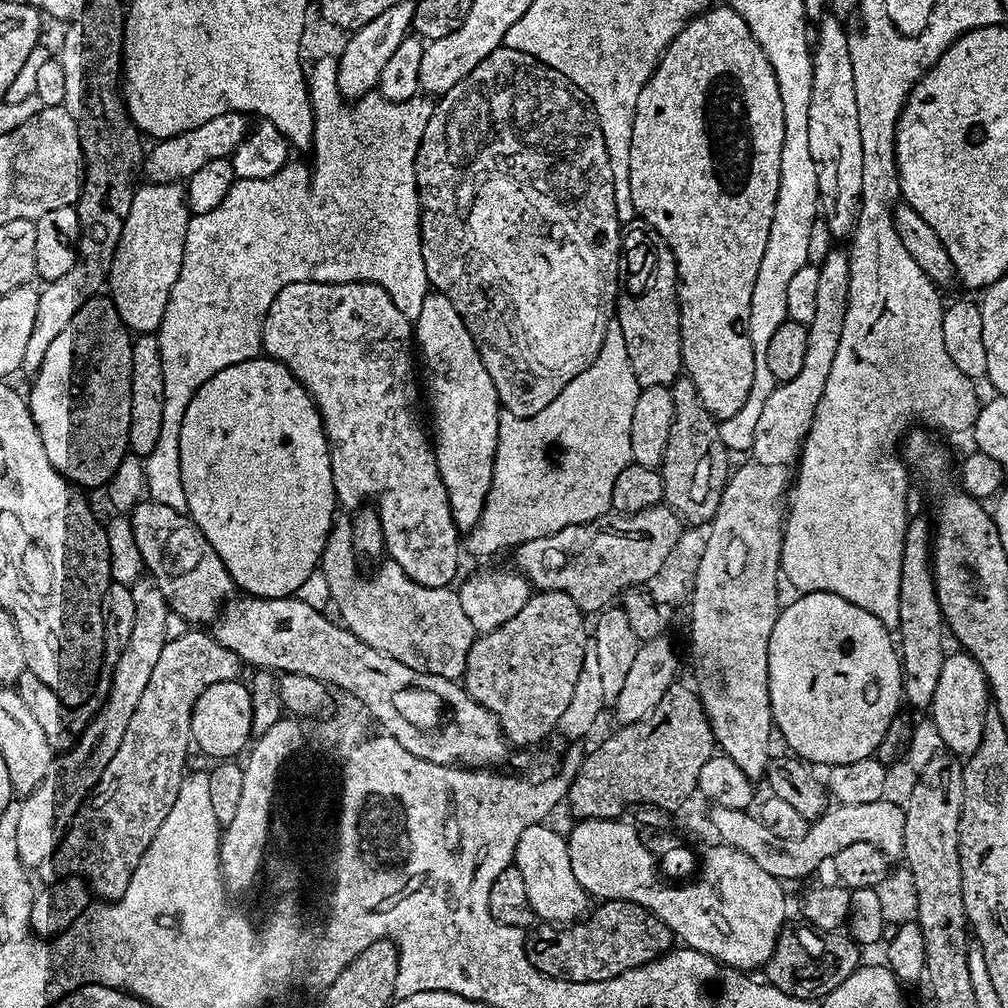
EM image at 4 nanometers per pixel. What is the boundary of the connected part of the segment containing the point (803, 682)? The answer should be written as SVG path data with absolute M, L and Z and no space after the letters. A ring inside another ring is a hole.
M806 592L795 597L793 604L785 603L781 607L779 616L774 622L774 630L770 634L768 643L768 689L770 690L770 706L772 707L772 722L775 731L789 744L791 751L799 759L813 765L831 766L833 764L845 764L846 762L858 762L867 756L875 756L876 748L882 742L886 730L892 720L897 719L896 712L902 708L904 687L900 677L900 654L894 643L894 636L890 629L883 624L874 614L862 610L862 606L854 606L854 602L846 602L846 598L838 598L838 594L829 592Z

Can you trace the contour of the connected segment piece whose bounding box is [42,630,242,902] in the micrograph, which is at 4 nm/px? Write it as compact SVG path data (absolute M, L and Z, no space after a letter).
M190 630L186 634L182 634L182 638L174 638L165 644L162 655L159 656L158 663L154 666L154 674L150 674L150 682L146 682L146 690L142 690L142 699L138 701L138 706L134 706L134 715L130 718L130 726L126 726L126 738L122 738L122 746L118 746L118 754L114 754L114 758L110 758L110 766L106 766L106 770L102 770L102 778L98 778L98 782L92 788L88 799L76 811L76 816L72 819L71 824L68 825L58 850L44 865L42 869L43 875L52 876L53 881L62 880L65 876L83 876L88 882L89 889L97 897L103 898L108 902L119 900L123 896L126 886L142 858L142 854L150 846L154 834L158 834L158 826L162 826L162 822L166 819L166 814L170 814L170 809L174 807L174 798L178 798L178 786L183 782L186 775L184 759L188 756L188 744L190 748L190 741L192 740L192 711L196 705L196 699L203 694L206 688L214 686L218 682L240 680L242 676L240 668L242 669L242 662L238 658L238 654L234 654L234 650L228 650L226 646L219 644L211 634L204 630Z

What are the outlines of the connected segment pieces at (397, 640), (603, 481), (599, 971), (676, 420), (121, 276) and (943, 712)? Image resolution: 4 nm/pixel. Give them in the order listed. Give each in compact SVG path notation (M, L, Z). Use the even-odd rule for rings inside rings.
M337 513L333 519L326 546L320 555L318 570L322 574L329 596L334 600L338 610L337 617L348 632L366 642L372 649L384 652L386 655L409 666L410 669L434 674L448 679L463 677L466 658L470 646L473 645L478 633L466 610L462 607L459 593L453 587L426 587L414 581L406 574L398 562L391 558L383 559L381 566L370 577L358 574L359 557L353 545L353 519L347 513Z
M613 318L608 323L606 338L602 342L602 350L598 350L598 358L594 358L592 365L586 370L582 370L582 374L578 374L578 378L574 378L574 382L566 385L562 390L562 394L558 394L558 398L554 398L554 402L550 402L550 406L546 406L546 410L542 410L533 416L515 416L509 412L501 411L500 425L498 426L498 446L496 447L490 490L488 491L488 497L478 522L467 533L467 551L469 548L476 556L492 556L495 552L502 551L503 548L512 550L523 544L526 540L553 536L555 532L562 530L566 526L585 524L591 520L597 520L599 516L605 515L612 508L614 478L618 478L618 474L622 474L622 470L626 470L626 466L632 463L630 418L634 418L634 402L638 402L640 389L640 383L634 378L634 370L630 366L630 354L626 354L626 338L622 338L622 326Z
M606 900L597 903L579 922L559 926L537 923L527 933L526 944L529 962L543 976L570 982L602 982L657 960L673 947L674 937L666 922L646 910L646 906Z
M681 374L671 384L674 398L674 414L670 434L666 438L664 460L659 473L664 480L664 500L676 515L692 524L707 525L720 501L720 495L728 483L730 453L720 437L720 426L715 416L711 416L698 398L698 386L692 379Z
M179 183L144 184L142 188L137 187L132 193L130 214L126 214L126 222L122 226L122 238L118 238L118 247L106 277L107 295L118 310L120 321L132 334L152 334L159 329L166 314L170 290L174 282L178 282L178 274L182 270L186 230L190 219L186 192Z
M963 650L955 651L949 651L942 662L942 675L938 677L938 690L934 690L930 715L932 715L932 724L936 727L941 742L944 743L941 745L947 751L952 752L955 748L969 748L973 752L978 750L978 742L982 742L984 715L990 707L990 689L988 680L984 677L984 672L980 668L980 663Z

